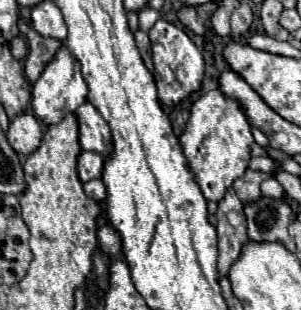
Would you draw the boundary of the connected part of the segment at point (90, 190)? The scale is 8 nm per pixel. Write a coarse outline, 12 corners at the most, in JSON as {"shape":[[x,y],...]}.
{"shape":[[101,179],[83,185],[87,197],[105,197]]}

